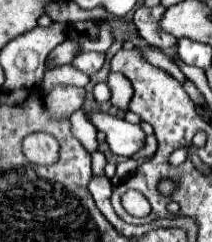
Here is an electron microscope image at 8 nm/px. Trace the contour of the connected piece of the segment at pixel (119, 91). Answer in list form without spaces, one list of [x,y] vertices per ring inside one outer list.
[[[109,73],[109,81],[107,83],[109,83],[111,93],[113,93],[113,97],[111,97],[113,105],[123,109],[123,111],[127,111],[127,103],[129,103],[129,99],[133,95],[129,79],[125,75],[121,75],[121,73]]]

